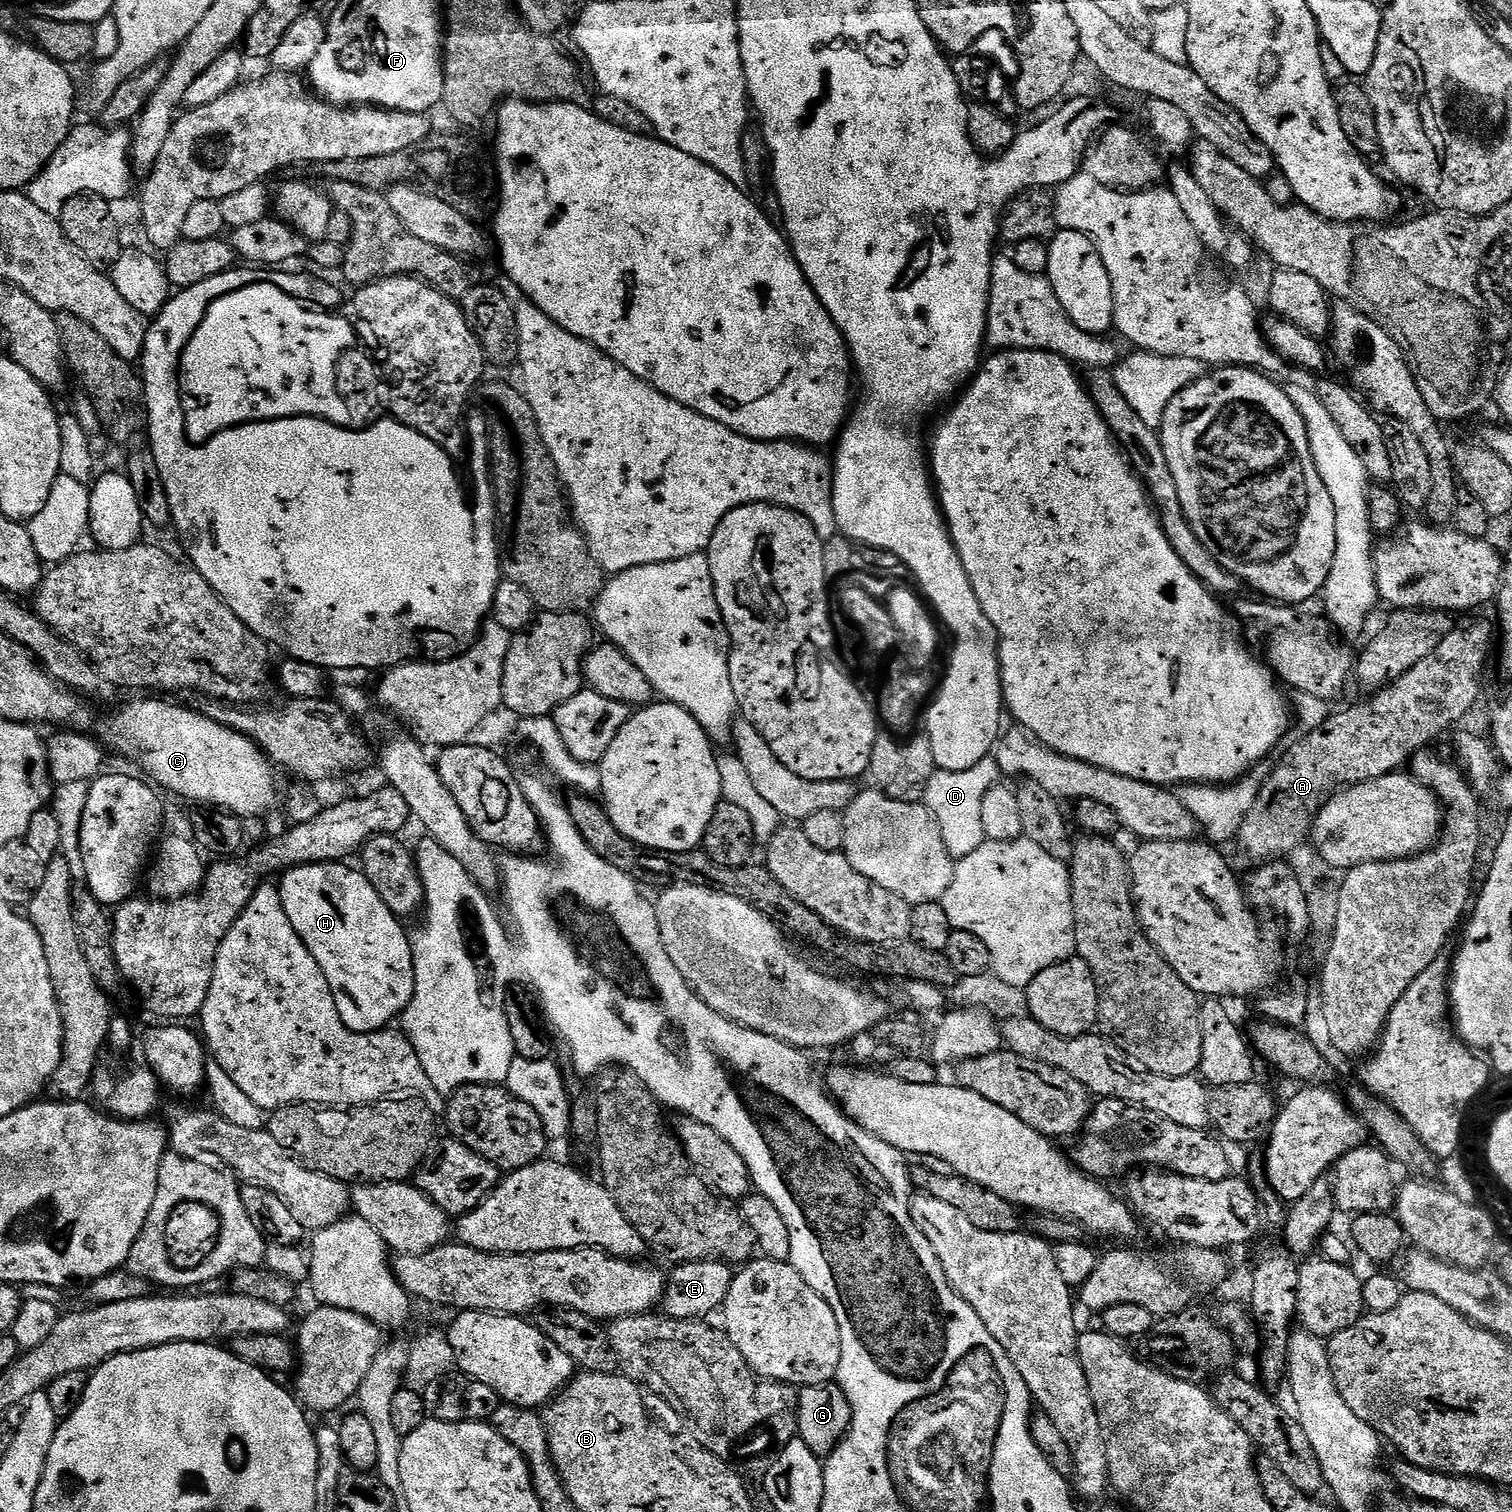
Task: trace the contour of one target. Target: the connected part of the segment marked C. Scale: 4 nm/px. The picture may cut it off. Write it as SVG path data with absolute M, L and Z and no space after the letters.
M156 698L160 700L136 700L133 704L128 704L125 708L120 709L116 717L108 716L100 724L100 733L98 733L99 739L102 741L105 749L111 750L112 747L116 747L118 751L124 756L129 756L142 771L143 775L147 777L149 781L157 789L163 790L165 793L174 792L176 795L181 796L184 800L193 800L196 806L207 806L212 810L219 810L221 812L227 812L233 816L239 816L241 818L249 818L248 816L264 816L272 807L276 804L276 776L274 771L274 765L271 760L268 759L266 753L249 736L244 736L240 732L234 731L232 728L227 728L224 724L214 722L210 717L204 715L203 711L196 710L191 712L188 708L183 708L180 704L171 704L171 699L168 698Z

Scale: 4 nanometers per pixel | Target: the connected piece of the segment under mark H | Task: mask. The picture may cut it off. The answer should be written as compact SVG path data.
M337 862L334 864L307 864L297 868L289 868L279 877L278 887L282 898L282 907L286 909L286 918L290 918L290 926L294 926L294 930L298 930L298 938L302 938L306 950L310 950L310 954L314 954L318 966L322 966L322 974L326 974L326 982L330 982L330 990L334 994L334 1006L338 1006L338 1014L342 1018L342 1022L351 1032L375 1034L387 1029L391 1025L388 1024L391 1020L399 1021L404 1015L406 1006L410 1006L410 998L414 998L412 942L409 933L407 931L404 933L404 928L400 925L403 924L401 917L394 915L386 906L386 902L382 902L382 898L378 898L378 890L374 890L374 886L370 886L363 871L356 866L351 868L350 865L351 863L348 862Z

